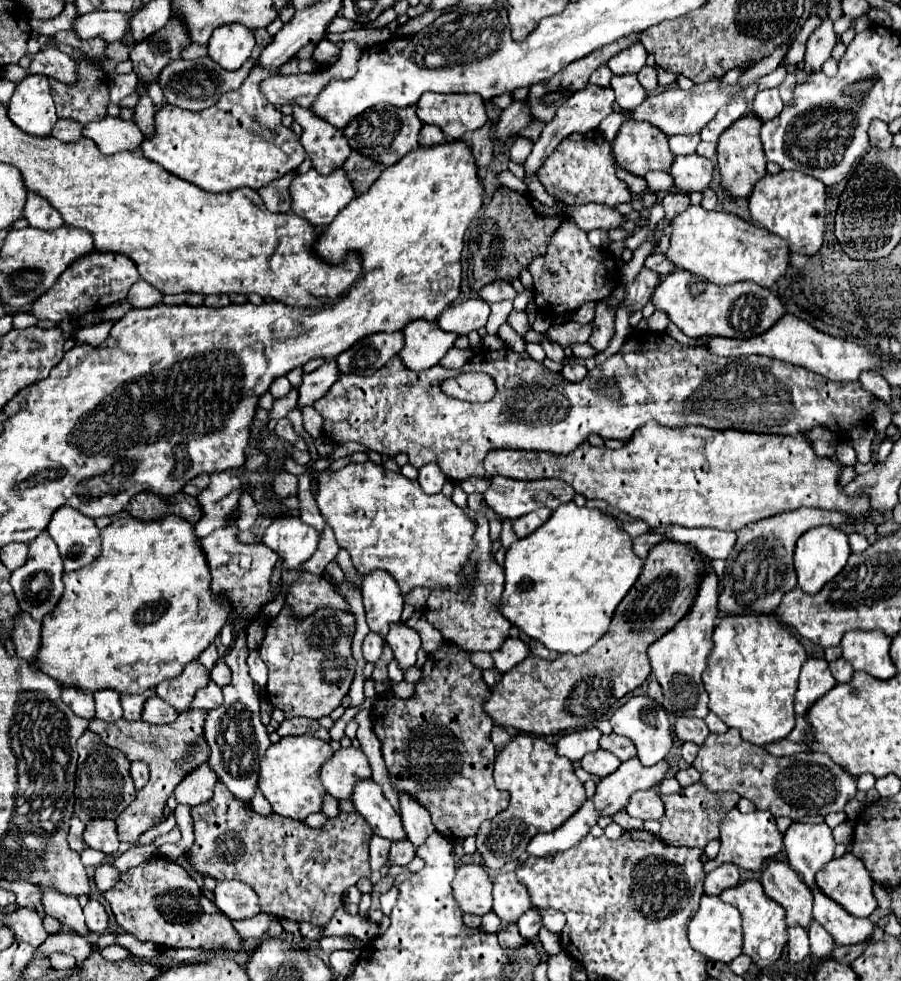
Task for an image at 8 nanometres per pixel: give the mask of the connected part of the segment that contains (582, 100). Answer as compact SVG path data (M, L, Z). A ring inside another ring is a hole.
M586 85L584 89L576 91L564 105L560 105L560 107L556 109L554 119L544 125L544 131L540 133L538 141L536 141L534 147L532 147L532 153L528 155L528 159L526 159L526 163L524 163L526 175L536 173L538 167L542 165L542 161L544 161L544 159L556 149L556 145L558 145L564 137L568 137L570 133L588 133L588 131L596 129L598 123L600 123L608 113L612 113L612 103L614 103L614 91L612 91L610 87L604 89L604 87L598 87L598 85Z

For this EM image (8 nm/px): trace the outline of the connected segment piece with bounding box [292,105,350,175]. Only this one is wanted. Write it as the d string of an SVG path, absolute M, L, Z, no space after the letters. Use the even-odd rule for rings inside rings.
M292 105L296 123L302 125L300 143L306 149L312 165L318 173L328 175L332 169L342 167L346 157L350 155L350 145L346 143L346 135L330 123L316 117L312 111Z

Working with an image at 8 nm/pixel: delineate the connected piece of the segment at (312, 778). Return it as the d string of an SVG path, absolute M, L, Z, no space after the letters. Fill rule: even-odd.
M310 735L282 737L278 743L272 743L268 747L266 755L260 761L258 787L278 815L304 821L310 813L322 809L322 795L326 793L326 789L320 783L318 769L326 759L330 759L330 755L330 745Z

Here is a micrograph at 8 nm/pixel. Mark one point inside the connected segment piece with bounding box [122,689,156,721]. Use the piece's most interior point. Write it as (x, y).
(132, 704)

